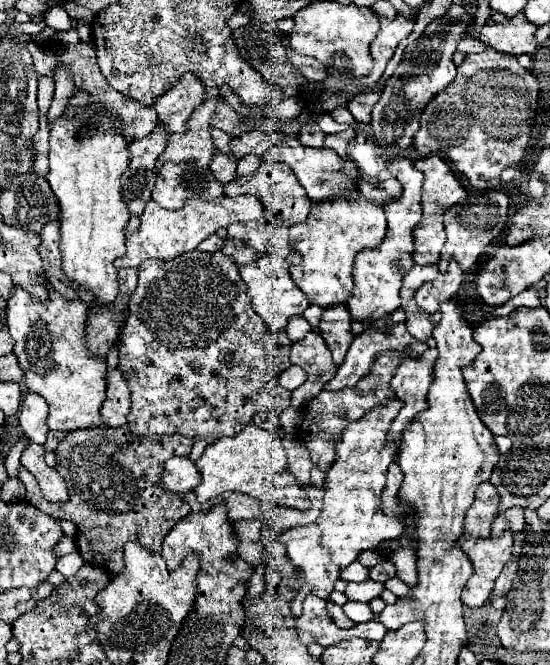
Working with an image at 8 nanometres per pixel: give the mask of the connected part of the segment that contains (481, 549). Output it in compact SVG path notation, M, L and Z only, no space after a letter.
M505 530L499 536L489 536L489 538L465 536L461 548L473 562L473 574L467 580L467 586L463 588L461 600L469 608L483 606L489 602L489 594L503 566L511 560L513 532Z

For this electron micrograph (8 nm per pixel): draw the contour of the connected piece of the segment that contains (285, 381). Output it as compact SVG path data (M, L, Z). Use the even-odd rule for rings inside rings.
M295 364L289 366L287 370L283 370L281 376L279 376L281 386L287 388L287 390L295 390L295 388L299 388L305 380L307 380L307 372L305 372L301 366L295 366Z

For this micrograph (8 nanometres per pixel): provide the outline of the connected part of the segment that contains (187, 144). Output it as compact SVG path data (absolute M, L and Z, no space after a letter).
M209 98L201 106L195 108L191 122L187 122L187 132L173 134L167 142L165 152L157 160L155 172L163 166L163 162L187 162L195 160L199 166L209 166L211 156L217 152L211 140L211 118L217 114L221 98Z

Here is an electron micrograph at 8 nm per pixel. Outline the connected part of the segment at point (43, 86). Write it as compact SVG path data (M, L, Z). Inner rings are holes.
M41 78L41 82L39 82L39 112L47 114L51 98L53 98L53 82L49 82L49 78Z

